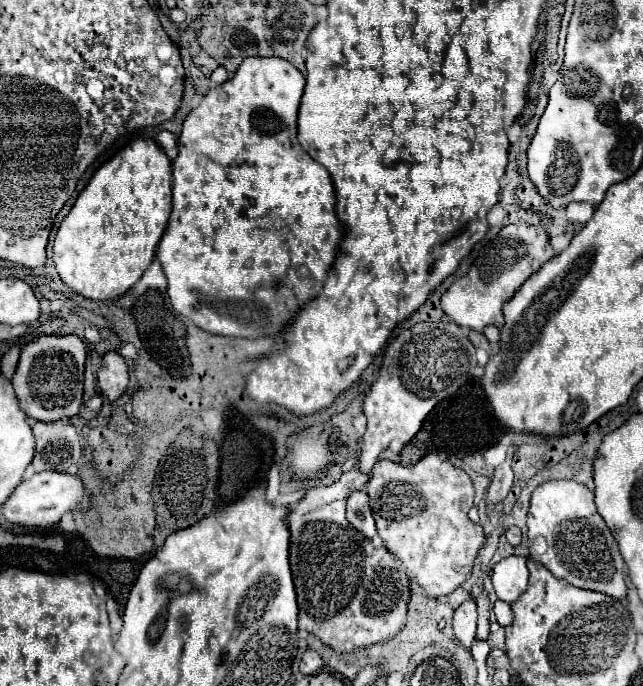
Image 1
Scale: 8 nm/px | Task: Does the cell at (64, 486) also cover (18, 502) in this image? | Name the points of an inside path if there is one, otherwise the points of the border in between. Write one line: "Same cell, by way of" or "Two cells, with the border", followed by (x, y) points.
Same cell, by way of (42, 492)

